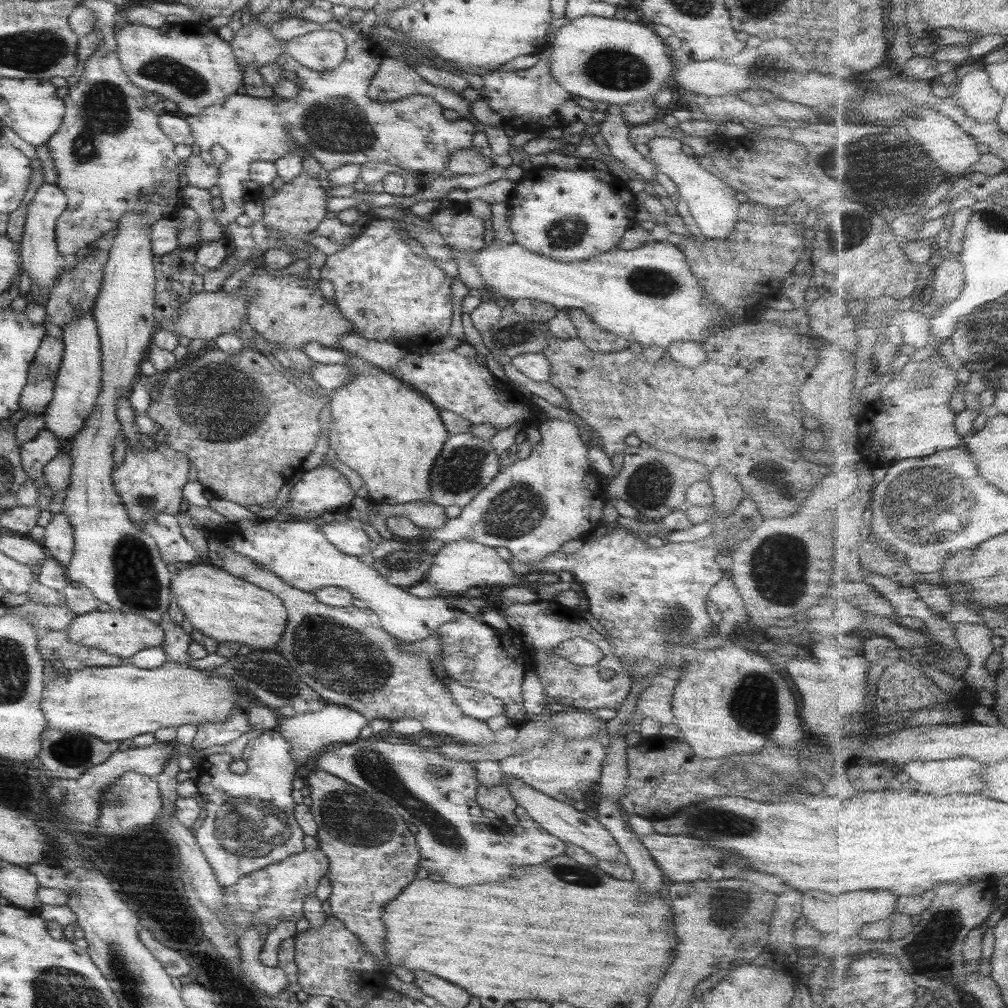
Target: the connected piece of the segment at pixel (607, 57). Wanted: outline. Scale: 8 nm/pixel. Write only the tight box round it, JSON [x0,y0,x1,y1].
[550,14,675,107]

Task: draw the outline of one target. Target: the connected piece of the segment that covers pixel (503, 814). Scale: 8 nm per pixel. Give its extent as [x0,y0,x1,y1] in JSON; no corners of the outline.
[476,784,517,824]

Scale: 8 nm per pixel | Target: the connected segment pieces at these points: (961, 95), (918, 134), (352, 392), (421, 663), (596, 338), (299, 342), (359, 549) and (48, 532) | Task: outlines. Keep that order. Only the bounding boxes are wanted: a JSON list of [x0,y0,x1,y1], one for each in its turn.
[[955,66,1005,123],[901,110,983,177],[327,354,448,504],[218,544,493,746],[565,308,628,353],[241,267,352,351],[319,521,371,556],[39,512,73,566]]

